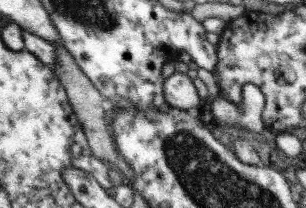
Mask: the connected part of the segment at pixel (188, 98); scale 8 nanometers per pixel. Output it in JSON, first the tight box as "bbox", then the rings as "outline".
{"bbox":[162,71,199,112],"outline":[[[175,71],[162,84],[164,101],[170,108],[194,112],[199,102],[193,82],[185,73]]]}

